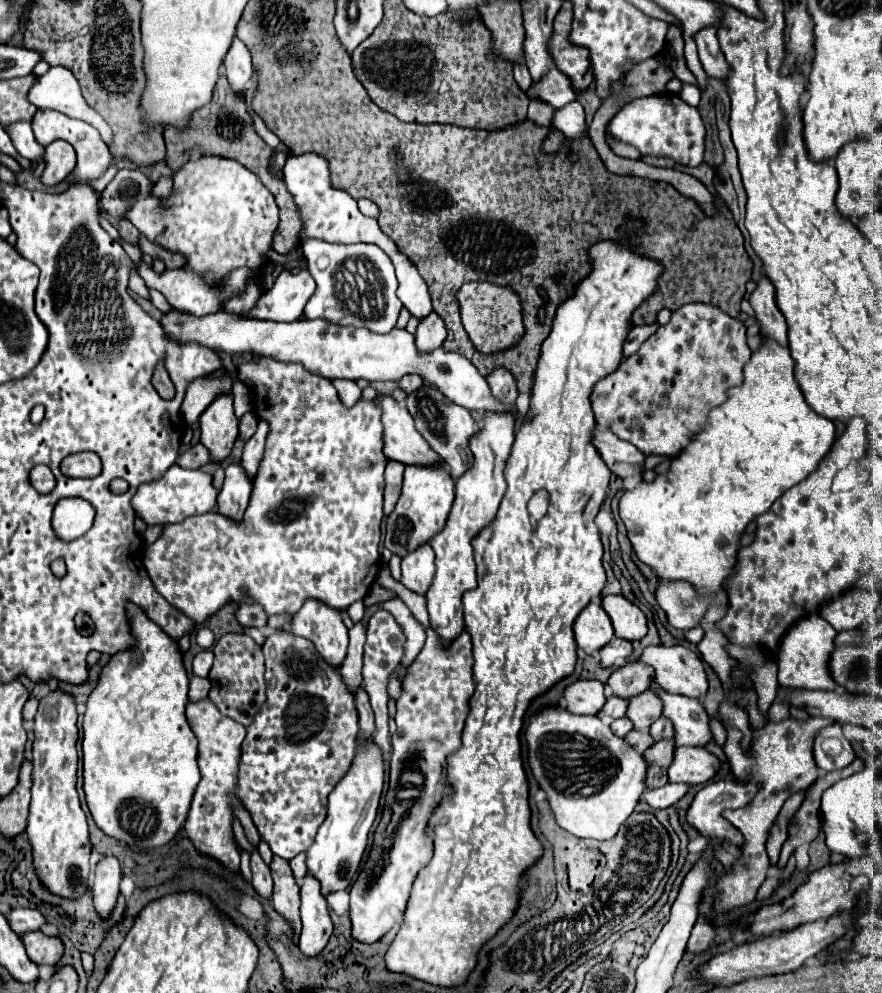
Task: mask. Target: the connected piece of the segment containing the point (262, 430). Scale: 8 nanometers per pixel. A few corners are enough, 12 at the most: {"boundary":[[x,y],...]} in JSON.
{"boundary":[[261,420],[245,444],[241,464],[249,476],[257,474],[269,424]]}

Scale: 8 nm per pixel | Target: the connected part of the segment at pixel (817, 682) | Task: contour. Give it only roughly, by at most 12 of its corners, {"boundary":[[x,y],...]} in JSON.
{"boundary":[[819,614],[781,640],[779,684],[836,690],[827,672],[835,628]]}

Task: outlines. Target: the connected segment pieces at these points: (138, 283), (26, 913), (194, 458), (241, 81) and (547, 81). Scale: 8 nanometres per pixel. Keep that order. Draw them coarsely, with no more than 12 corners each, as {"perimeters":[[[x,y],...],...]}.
{"perimeters":[[[137,270],[131,272],[129,288],[149,298],[147,286]],[[15,908],[7,914],[19,934],[39,930],[43,914],[31,908]],[[203,444],[191,446],[177,458],[183,468],[201,468],[211,460]],[[233,40],[223,66],[231,90],[243,94],[253,64],[247,46]],[[549,70],[527,96],[539,96],[555,108],[577,98],[571,80]]]}

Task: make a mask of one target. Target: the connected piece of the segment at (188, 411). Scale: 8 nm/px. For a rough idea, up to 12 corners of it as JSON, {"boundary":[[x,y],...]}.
{"boundary":[[229,378],[189,384],[181,414],[195,424],[217,394],[231,392]]}

